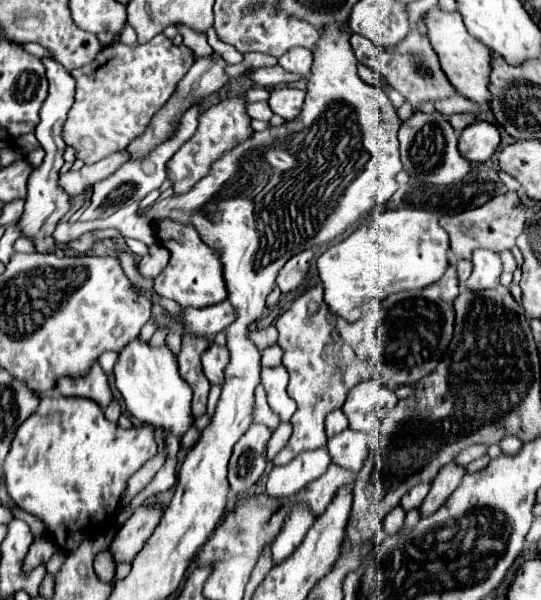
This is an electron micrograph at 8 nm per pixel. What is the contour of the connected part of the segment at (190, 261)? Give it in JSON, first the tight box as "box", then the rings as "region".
{"box":[153,218,227,308],"region":[[[165,218],[165,220],[155,220],[153,230],[157,242],[163,248],[167,248],[171,254],[167,268],[155,278],[153,290],[157,294],[175,300],[183,308],[185,306],[205,308],[209,304],[219,304],[221,300],[227,300],[227,286],[223,280],[223,264],[219,260],[219,252],[201,240],[197,228]]]}

